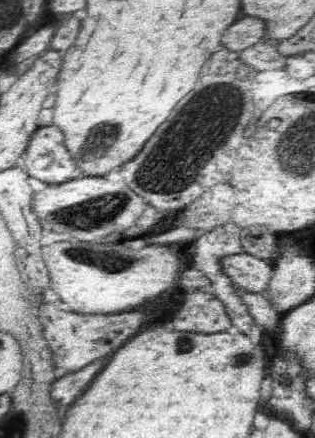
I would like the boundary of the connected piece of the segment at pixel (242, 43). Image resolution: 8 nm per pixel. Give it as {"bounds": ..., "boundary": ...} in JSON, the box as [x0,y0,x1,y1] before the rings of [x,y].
{"bounds":[221,16,266,50],"boundary":[[[256,16],[243,18],[229,26],[221,38],[221,44],[229,50],[245,50],[254,44],[264,41],[266,34],[265,20]]]}

